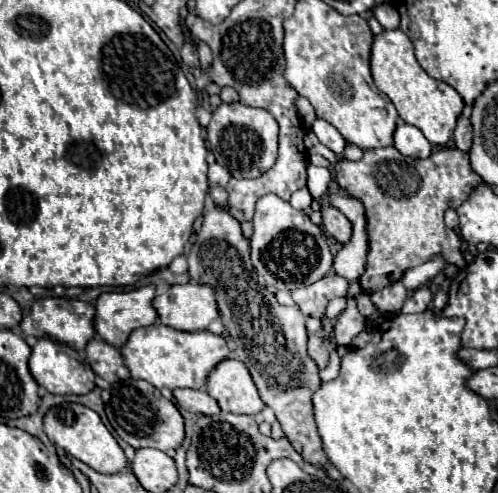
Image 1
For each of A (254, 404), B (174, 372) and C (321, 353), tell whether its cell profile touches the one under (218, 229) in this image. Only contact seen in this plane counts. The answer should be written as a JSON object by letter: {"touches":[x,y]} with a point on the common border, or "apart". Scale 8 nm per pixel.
{"A":{"touches":[251,377]},"B":{"touches":[229,344]},"C":{"touches":[313,360]}}

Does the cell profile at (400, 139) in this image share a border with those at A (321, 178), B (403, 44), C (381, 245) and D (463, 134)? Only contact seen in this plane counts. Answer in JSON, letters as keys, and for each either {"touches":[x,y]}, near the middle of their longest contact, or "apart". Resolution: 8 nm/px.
{"A":"apart","B":{"touches":[419,131]},"C":{"touches":[409,156]},"D":"apart"}

